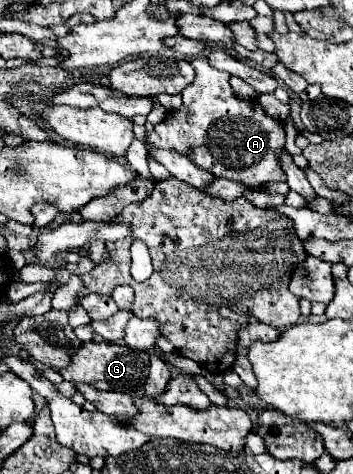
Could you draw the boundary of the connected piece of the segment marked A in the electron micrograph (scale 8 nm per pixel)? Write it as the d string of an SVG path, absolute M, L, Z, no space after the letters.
M198 55L192 61L192 67L196 79L182 91L182 107L178 111L168 111L166 117L154 125L152 133L148 133L150 145L192 159L200 167L212 171L218 179L242 181L252 187L270 181L286 181L286 173L278 159L286 143L284 123L268 117L258 101L236 97L230 87L230 73L210 67L206 55Z

